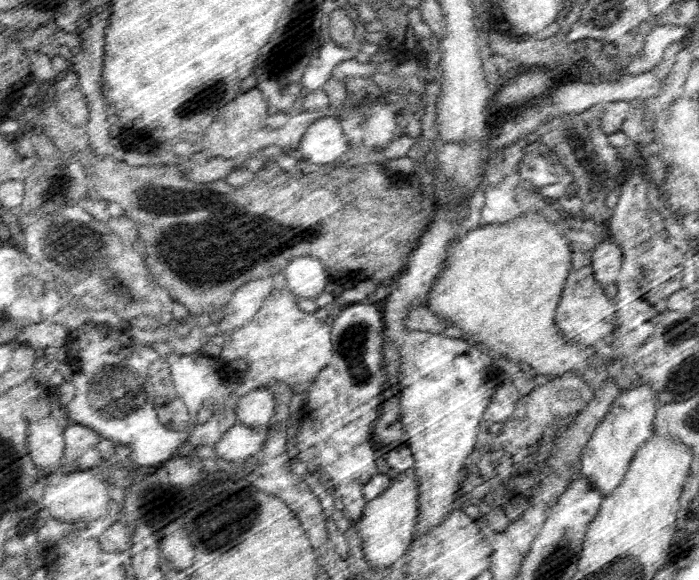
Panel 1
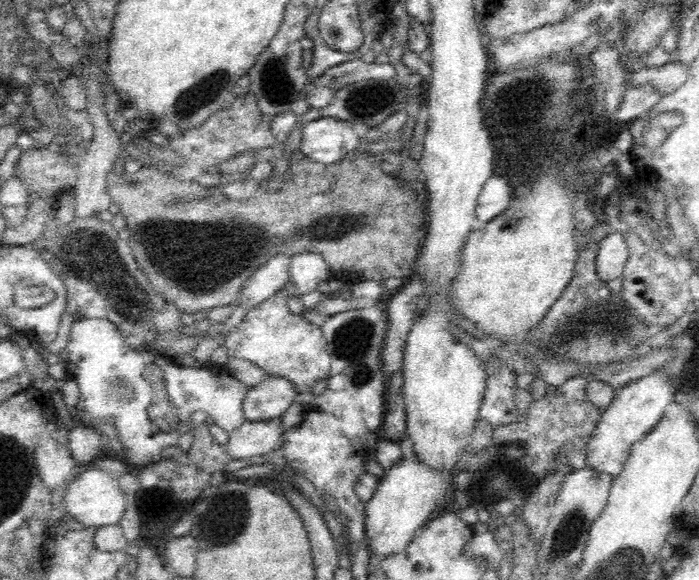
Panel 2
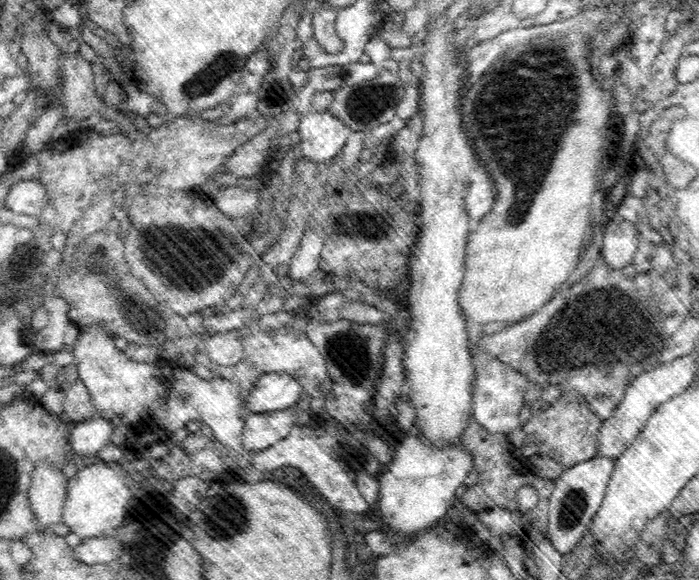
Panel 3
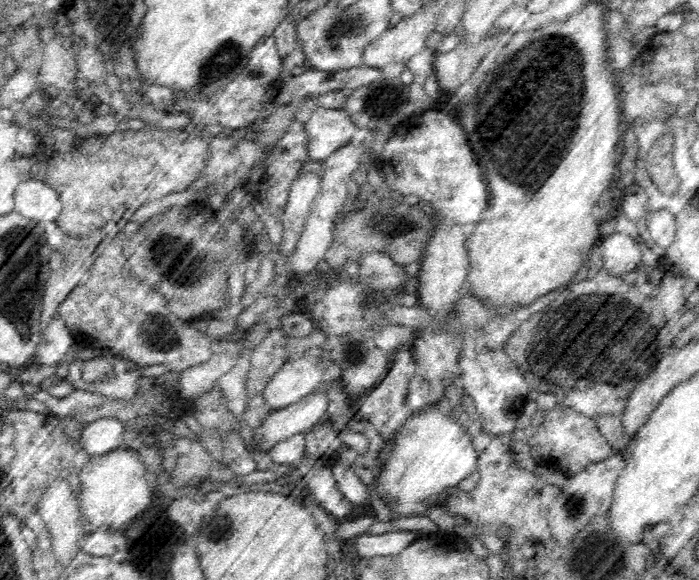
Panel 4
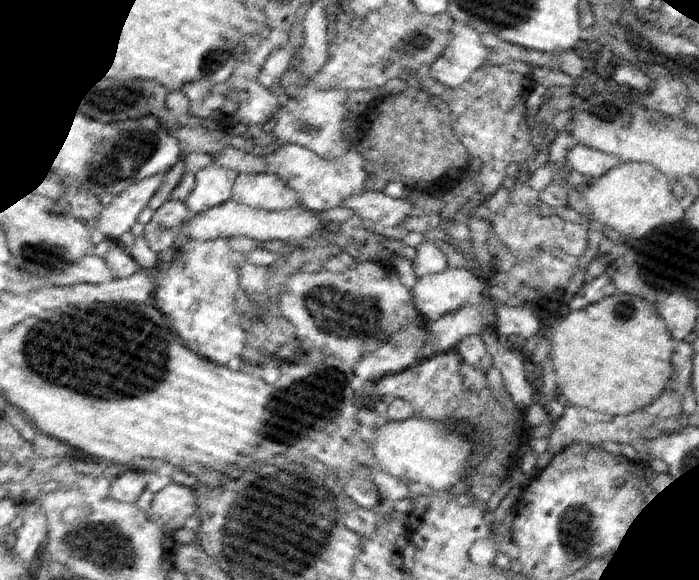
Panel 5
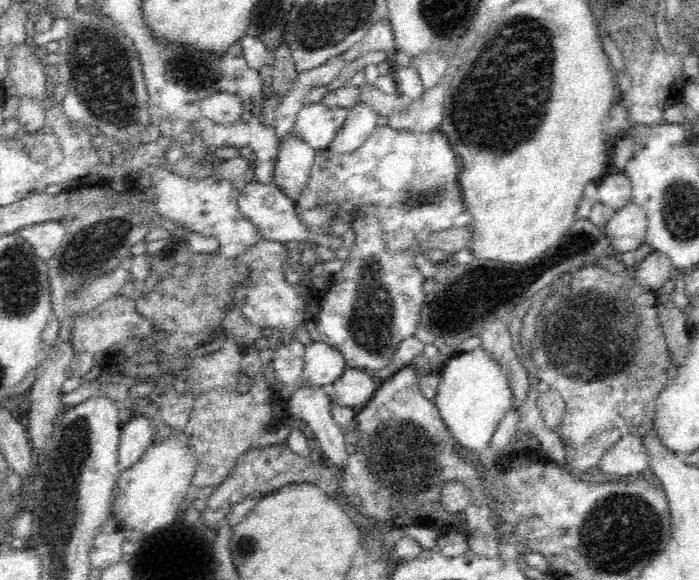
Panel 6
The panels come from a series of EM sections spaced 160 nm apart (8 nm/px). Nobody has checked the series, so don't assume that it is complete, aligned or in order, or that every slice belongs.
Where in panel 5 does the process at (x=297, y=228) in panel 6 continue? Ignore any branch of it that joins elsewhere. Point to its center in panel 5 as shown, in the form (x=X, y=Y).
(x=322, y=185)

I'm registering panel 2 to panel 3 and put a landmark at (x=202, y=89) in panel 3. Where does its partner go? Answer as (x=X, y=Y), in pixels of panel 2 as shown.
(x=199, y=95)

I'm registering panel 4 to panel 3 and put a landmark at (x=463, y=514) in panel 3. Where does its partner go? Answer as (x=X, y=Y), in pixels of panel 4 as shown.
(x=457, y=515)

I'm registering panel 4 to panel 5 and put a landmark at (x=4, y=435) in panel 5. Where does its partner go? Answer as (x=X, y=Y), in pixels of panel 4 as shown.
(x=649, y=74)

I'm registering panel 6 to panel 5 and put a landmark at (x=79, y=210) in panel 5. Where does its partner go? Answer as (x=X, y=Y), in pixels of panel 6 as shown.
(x=388, y=7)

